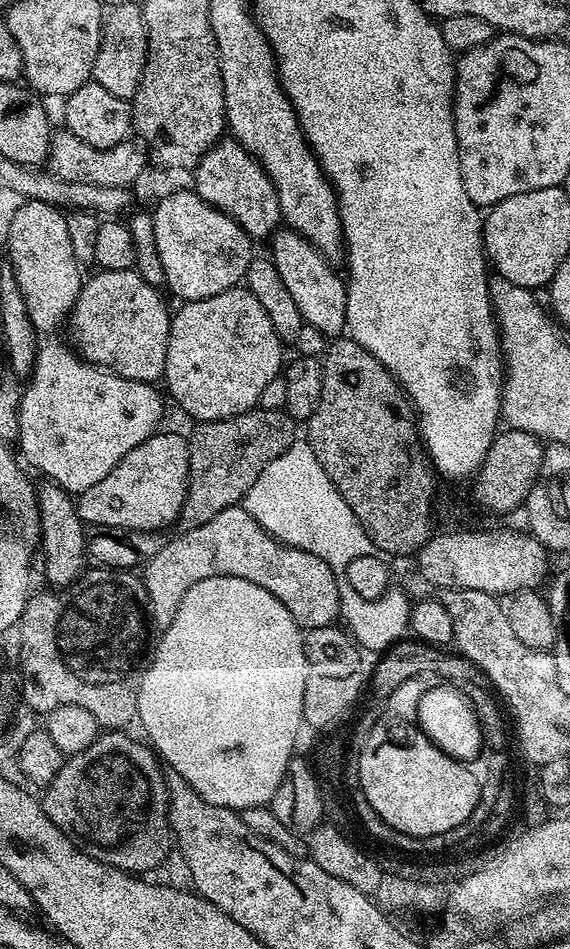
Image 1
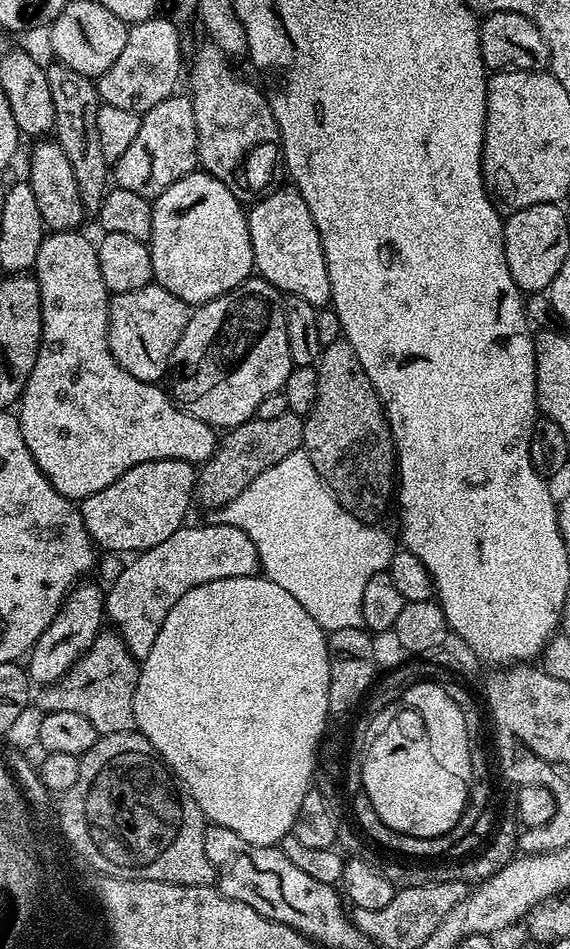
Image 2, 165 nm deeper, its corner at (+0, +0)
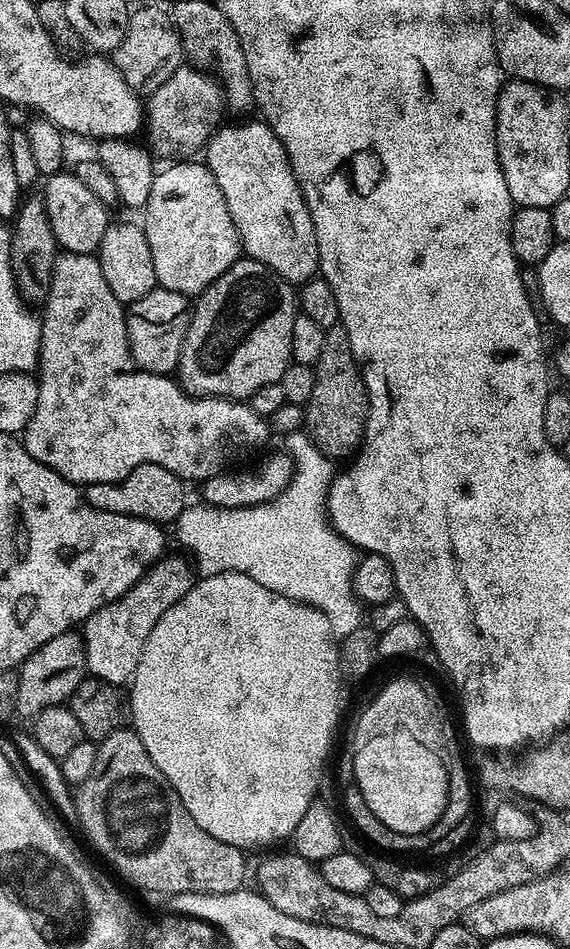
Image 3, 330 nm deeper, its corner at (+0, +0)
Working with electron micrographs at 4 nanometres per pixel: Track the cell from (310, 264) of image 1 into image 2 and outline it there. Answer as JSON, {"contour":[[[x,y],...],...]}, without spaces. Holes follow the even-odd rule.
{"contour":[[[295,187],[276,188],[265,191],[251,209],[247,209],[248,234],[252,247],[252,263],[255,271],[269,282],[277,282],[281,293],[289,292],[305,305],[324,306],[332,299],[330,278],[326,274],[326,258],[310,218],[310,210]]]}

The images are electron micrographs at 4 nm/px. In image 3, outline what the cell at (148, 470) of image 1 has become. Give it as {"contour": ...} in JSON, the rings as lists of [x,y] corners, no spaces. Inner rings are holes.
{"contour":[[[143,464],[118,484],[90,484],[83,489],[83,494],[98,510],[117,512],[127,516],[137,516],[143,520],[149,520],[161,526],[168,526],[180,517],[180,512],[186,506],[184,500],[185,481],[180,480],[170,470],[166,470],[157,464]]]}

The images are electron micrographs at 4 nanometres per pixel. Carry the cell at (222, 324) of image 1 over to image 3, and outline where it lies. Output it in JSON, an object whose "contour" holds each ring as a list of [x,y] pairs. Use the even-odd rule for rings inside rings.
{"contour":[[[241,258],[237,260],[235,264],[230,266],[230,270],[226,270],[226,274],[222,274],[205,292],[200,293],[198,299],[195,301],[194,307],[191,309],[191,313],[192,320],[188,323],[186,338],[184,339],[182,354],[180,355],[178,365],[178,383],[189,396],[218,396],[229,400],[244,402],[264,386],[279,384],[282,374],[287,370],[289,364],[293,363],[291,335],[294,334],[294,322],[298,313],[298,296],[294,291],[293,285],[282,279],[282,277],[277,276],[275,272],[270,271],[262,262],[251,258]]]}

